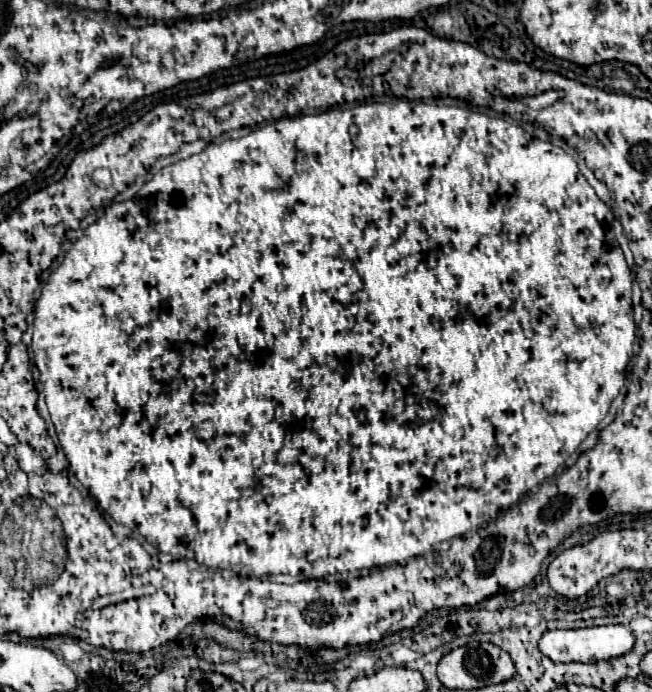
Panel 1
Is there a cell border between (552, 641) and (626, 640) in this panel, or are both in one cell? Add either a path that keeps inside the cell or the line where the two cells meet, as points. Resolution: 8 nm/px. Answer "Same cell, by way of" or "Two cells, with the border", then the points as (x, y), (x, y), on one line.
Same cell, by way of (589, 642)

